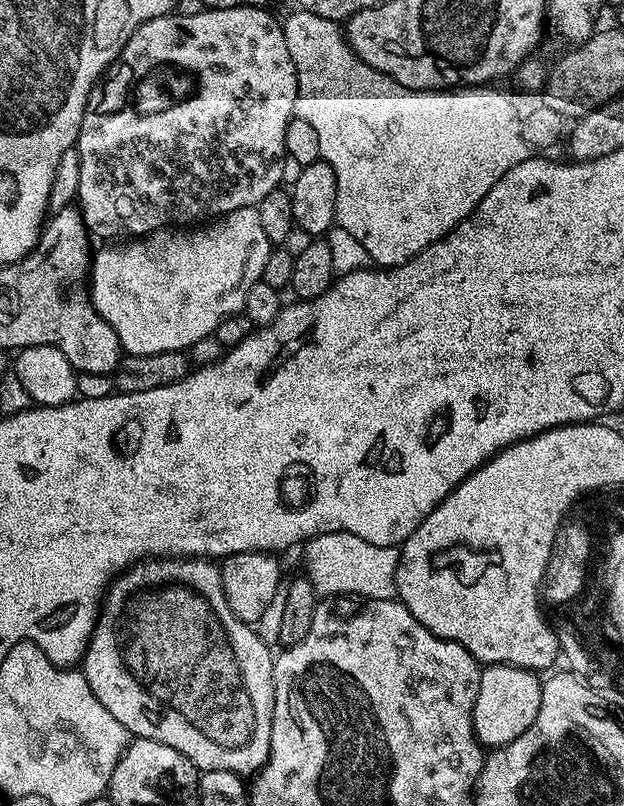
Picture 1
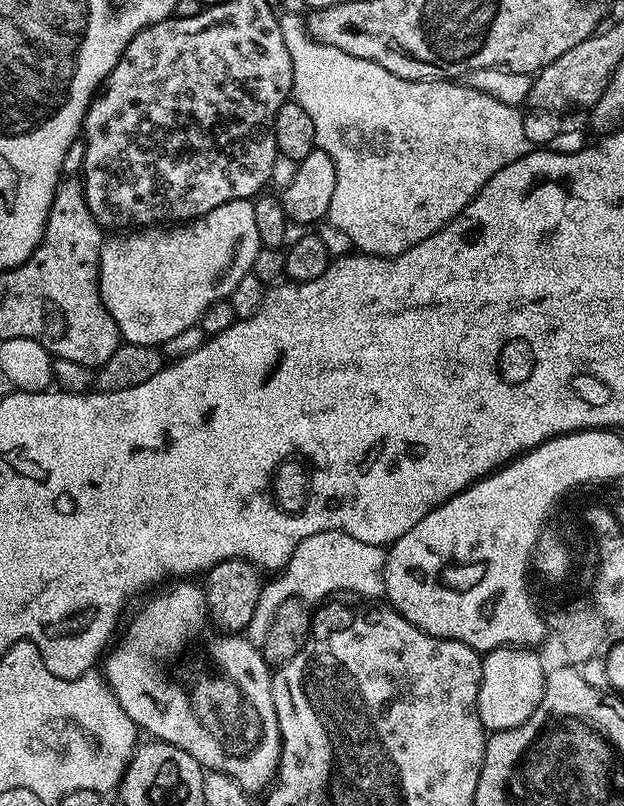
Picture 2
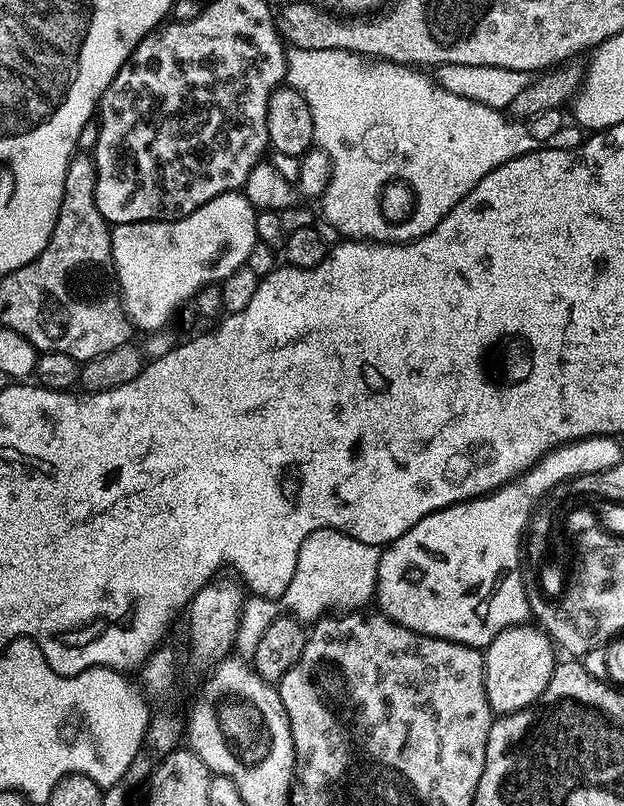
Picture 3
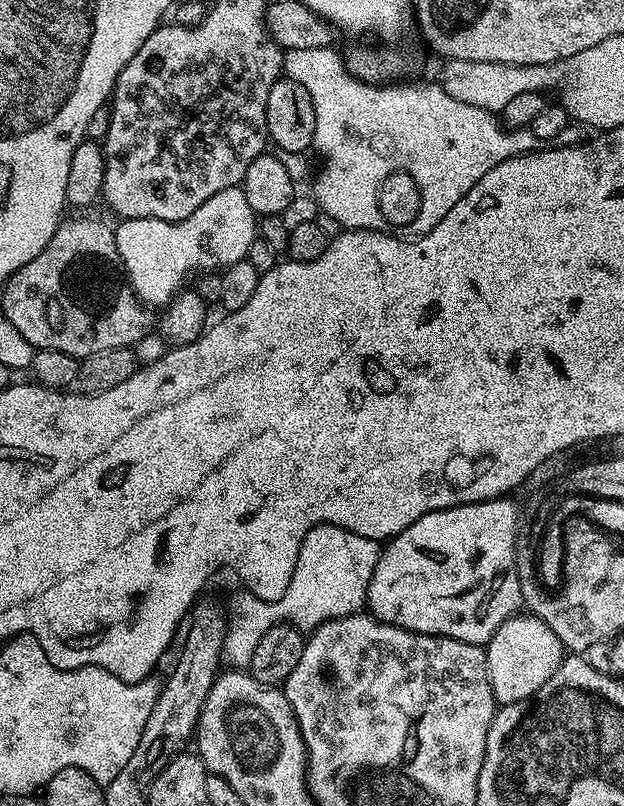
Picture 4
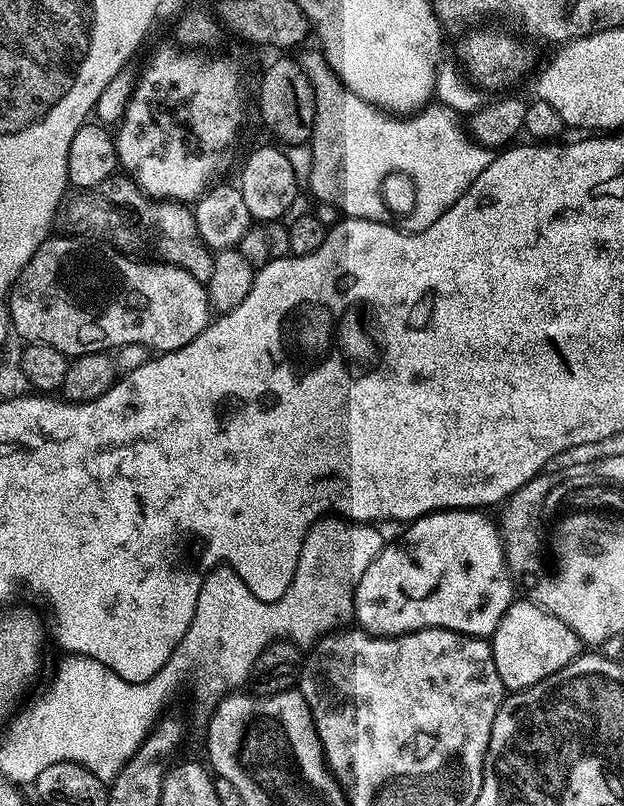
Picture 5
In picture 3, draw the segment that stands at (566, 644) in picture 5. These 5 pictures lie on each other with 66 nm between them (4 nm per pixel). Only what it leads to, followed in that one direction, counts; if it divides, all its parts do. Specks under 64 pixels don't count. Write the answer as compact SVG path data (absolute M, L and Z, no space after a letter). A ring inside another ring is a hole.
M517 626L508 628L490 641L484 652L484 681L486 698L493 713L517 712L537 700L546 690L558 663L557 649L547 632L539 627Z

